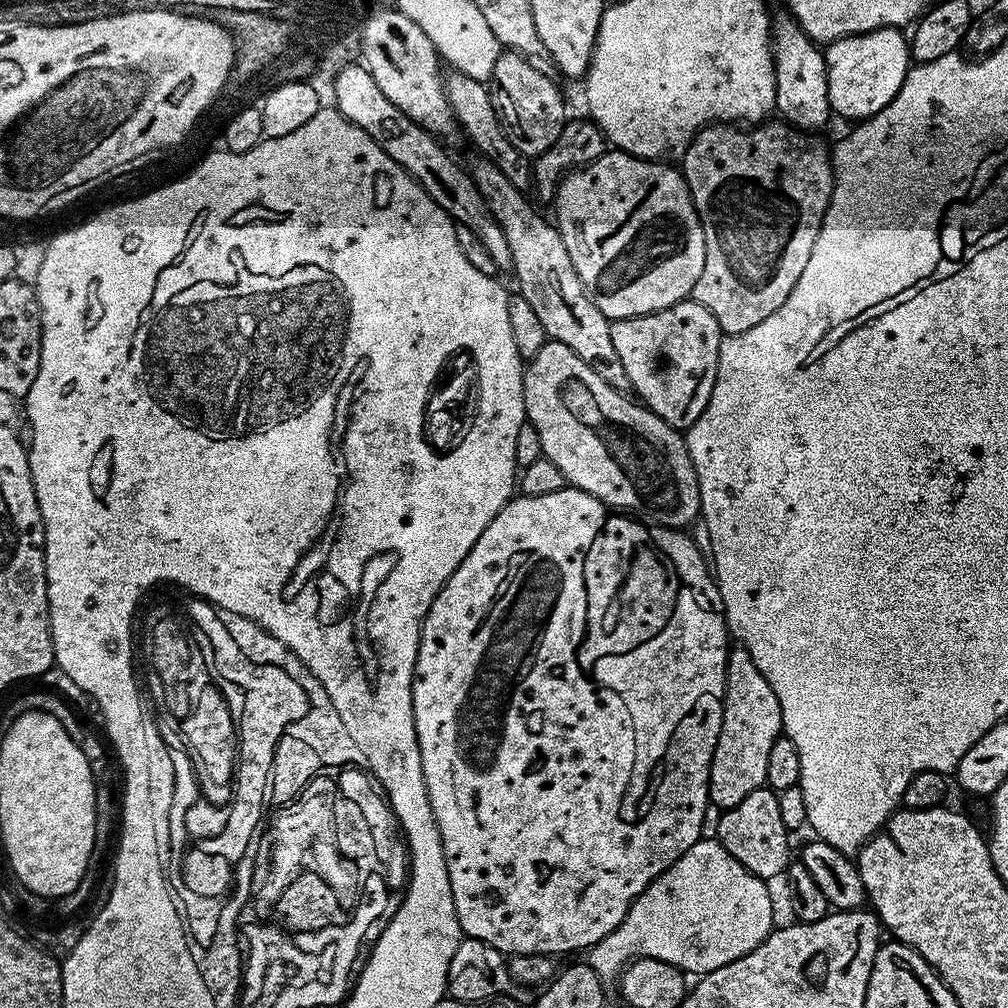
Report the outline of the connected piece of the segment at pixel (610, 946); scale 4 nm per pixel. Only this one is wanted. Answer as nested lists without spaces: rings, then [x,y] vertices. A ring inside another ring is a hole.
[[[702,838],[684,856],[679,856],[636,897],[622,922],[606,938],[587,949],[586,962],[604,982],[615,981],[620,973],[641,956],[673,964],[685,974],[705,974],[734,962],[759,946],[774,929],[769,885],[752,876],[715,838]]]

